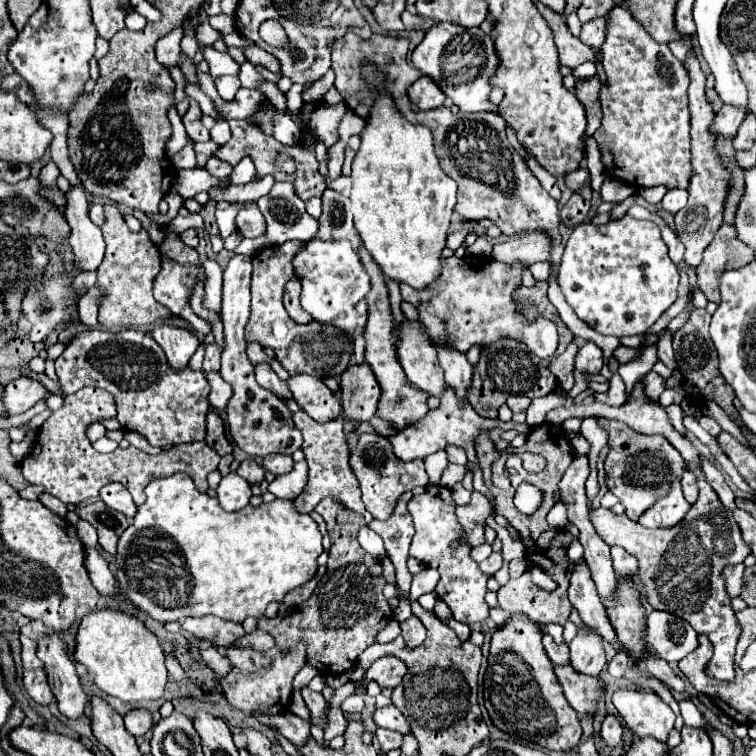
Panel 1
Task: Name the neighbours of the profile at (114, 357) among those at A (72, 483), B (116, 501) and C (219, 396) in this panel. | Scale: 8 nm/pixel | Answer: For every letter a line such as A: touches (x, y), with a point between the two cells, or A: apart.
A: touches (98, 387)
B: apart
C: touches (209, 388)

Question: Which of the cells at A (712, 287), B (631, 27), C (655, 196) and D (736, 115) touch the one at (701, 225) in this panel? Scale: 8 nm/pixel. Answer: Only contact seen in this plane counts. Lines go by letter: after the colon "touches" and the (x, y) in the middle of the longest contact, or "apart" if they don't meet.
A: touches (708, 244)
B: touches (689, 124)
C: apart
D: touches (711, 125)

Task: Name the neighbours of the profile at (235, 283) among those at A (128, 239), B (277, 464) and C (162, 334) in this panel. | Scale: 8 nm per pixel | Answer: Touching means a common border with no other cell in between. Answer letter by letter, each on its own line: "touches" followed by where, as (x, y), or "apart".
A: apart
B: touches (276, 453)
C: apart

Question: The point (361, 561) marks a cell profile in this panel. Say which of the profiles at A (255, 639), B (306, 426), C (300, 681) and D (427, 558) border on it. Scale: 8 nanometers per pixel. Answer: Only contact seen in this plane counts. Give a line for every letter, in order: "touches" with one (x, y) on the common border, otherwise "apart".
A: touches (269, 634)
B: touches (339, 504)
C: touches (313, 667)
D: apart

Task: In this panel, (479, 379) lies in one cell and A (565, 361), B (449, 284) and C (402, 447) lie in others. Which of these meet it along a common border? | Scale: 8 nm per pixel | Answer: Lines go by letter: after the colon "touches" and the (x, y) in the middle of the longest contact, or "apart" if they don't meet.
A: touches (552, 372)
B: touches (519, 340)
C: touches (479, 413)

